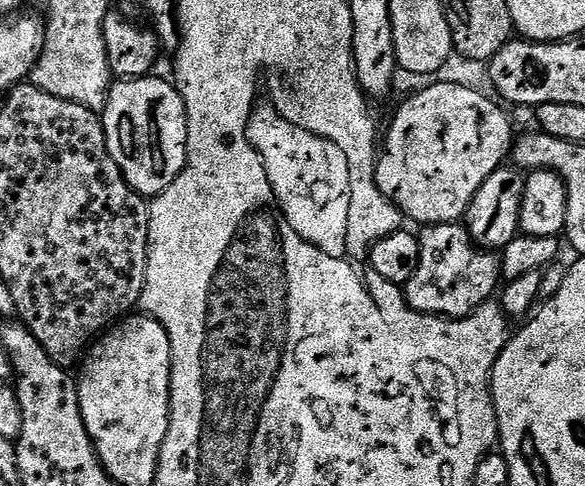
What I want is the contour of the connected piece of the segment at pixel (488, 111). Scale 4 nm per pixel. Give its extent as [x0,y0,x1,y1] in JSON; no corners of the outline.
[376,82,514,226]

